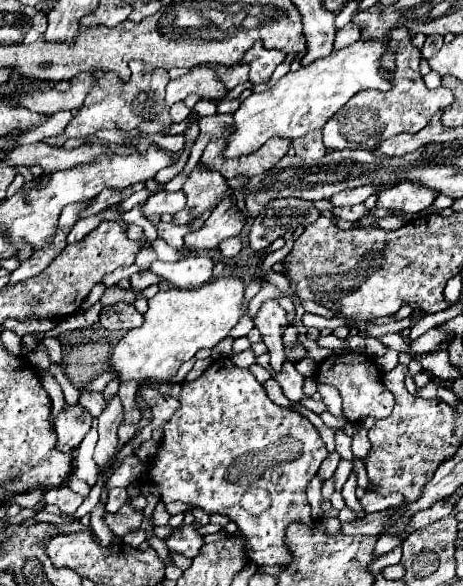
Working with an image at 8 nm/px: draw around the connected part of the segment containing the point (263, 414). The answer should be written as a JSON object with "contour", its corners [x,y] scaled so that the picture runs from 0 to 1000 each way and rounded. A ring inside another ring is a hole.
{"contour":[[[486,609],[464,613],[421,650],[395,654],[387,688],[391,695],[352,725],[356,742],[330,797],[322,800],[322,814],[339,828],[352,858],[387,855],[408,865],[434,865],[451,879],[490,879],[533,916],[538,954],[546,961],[607,968],[624,964],[633,957],[633,944],[616,927],[616,903],[629,892],[654,892],[663,899],[680,896],[659,834],[685,811],[693,787],[706,780],[706,766],[689,746],[689,735],[650,705],[594,691],[538,630],[521,630]],[[546,828],[577,834],[585,845],[585,865],[564,879],[546,879],[521,865],[521,848],[529,845],[533,831]]]}

